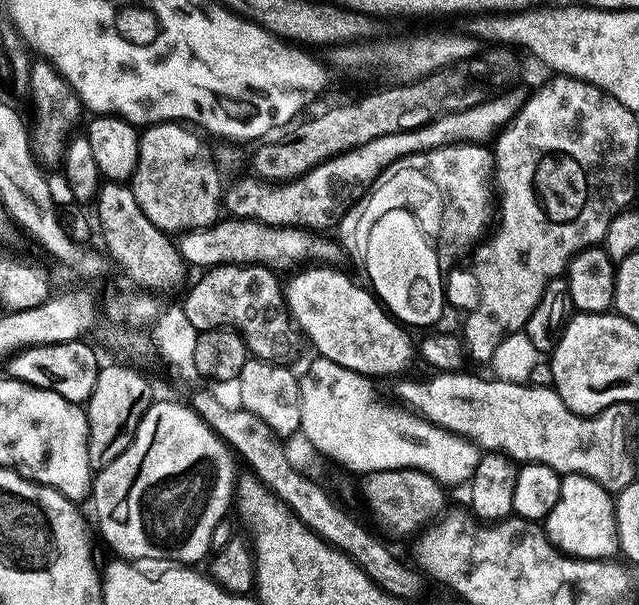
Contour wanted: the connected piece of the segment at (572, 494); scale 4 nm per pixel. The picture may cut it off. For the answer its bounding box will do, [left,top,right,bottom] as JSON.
[545,474,619,560]

